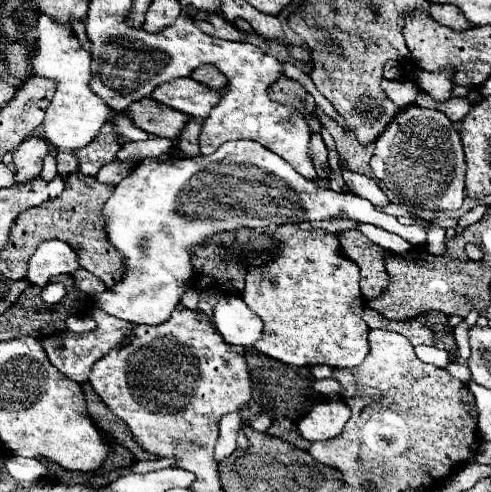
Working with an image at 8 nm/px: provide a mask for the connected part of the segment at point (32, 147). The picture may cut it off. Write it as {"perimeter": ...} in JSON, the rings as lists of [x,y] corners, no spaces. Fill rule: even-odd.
{"perimeter":[[[28,136],[14,150],[14,166],[16,166],[16,182],[32,180],[42,170],[42,160],[48,152],[48,144],[40,136]]]}

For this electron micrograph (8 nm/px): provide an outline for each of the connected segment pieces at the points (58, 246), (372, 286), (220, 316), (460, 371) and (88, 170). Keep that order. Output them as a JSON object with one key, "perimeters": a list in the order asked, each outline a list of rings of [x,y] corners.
{"perimeters":[[[[50,240],[42,244],[30,258],[30,268],[26,278],[30,280],[30,284],[44,286],[56,276],[70,274],[76,268],[78,268],[78,260],[74,250],[66,242]]],[[[344,230],[344,232],[338,232],[336,236],[340,240],[340,246],[344,248],[344,254],[360,266],[360,272],[362,272],[362,278],[360,278],[362,296],[366,300],[378,298],[380,292],[390,282],[390,276],[386,272],[386,262],[384,262],[384,258],[390,252],[380,248],[378,244],[370,242],[358,230]]],[[[226,294],[213,308],[213,323],[216,330],[222,334],[222,338],[228,344],[242,344],[242,346],[252,346],[262,338],[264,332],[264,322],[258,318],[250,308],[246,308],[246,302],[240,296]]],[[[454,362],[452,364],[449,364],[445,370],[447,370],[452,376],[455,378],[458,378],[464,383],[469,382],[471,379],[471,373],[467,366],[462,365],[458,362]]],[[[104,124],[100,134],[88,146],[74,152],[74,156],[78,158],[78,172],[86,176],[96,176],[104,164],[112,162],[118,150],[120,140],[114,140],[114,136],[110,136],[110,126]]]]}

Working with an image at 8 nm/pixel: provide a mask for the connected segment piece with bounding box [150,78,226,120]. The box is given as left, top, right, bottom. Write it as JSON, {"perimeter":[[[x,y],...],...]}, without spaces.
{"perimeter":[[[178,78],[166,84],[160,84],[150,96],[174,110],[188,114],[190,118],[206,120],[210,110],[220,102],[226,88],[214,90],[206,84],[200,84],[192,78]]]}

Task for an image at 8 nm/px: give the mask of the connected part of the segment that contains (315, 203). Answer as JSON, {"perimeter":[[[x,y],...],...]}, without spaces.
{"perimeter":[[[236,140],[222,144],[214,154],[196,158],[172,158],[162,154],[158,158],[144,158],[136,168],[114,186],[112,196],[102,208],[104,230],[110,244],[124,256],[124,276],[118,284],[102,294],[96,294],[96,306],[110,316],[132,324],[162,324],[176,310],[182,294],[190,288],[194,278],[192,256],[194,248],[204,248],[216,234],[240,230],[240,228],[264,228],[270,224],[298,224],[304,220],[324,220],[324,218],[350,218],[366,224],[380,226],[408,240],[410,244],[426,242],[426,228],[420,224],[404,226],[394,216],[384,214],[372,202],[352,194],[322,190],[314,182],[300,176],[284,158],[274,154],[252,140]]]}

